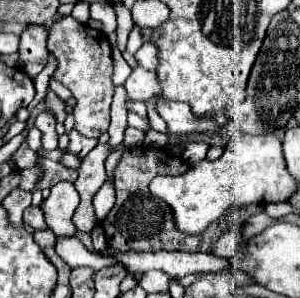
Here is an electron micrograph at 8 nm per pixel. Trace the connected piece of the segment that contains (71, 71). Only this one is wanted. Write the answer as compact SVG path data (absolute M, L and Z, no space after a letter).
M62 17L56 21L48 35L48 49L58 59L58 67L54 71L54 79L58 79L64 87L70 89L76 105L74 105L74 129L80 135L98 139L108 131L110 125L110 103L114 95L112 77L112 57L110 43L106 33L92 29L88 25L78 23L74 17Z

